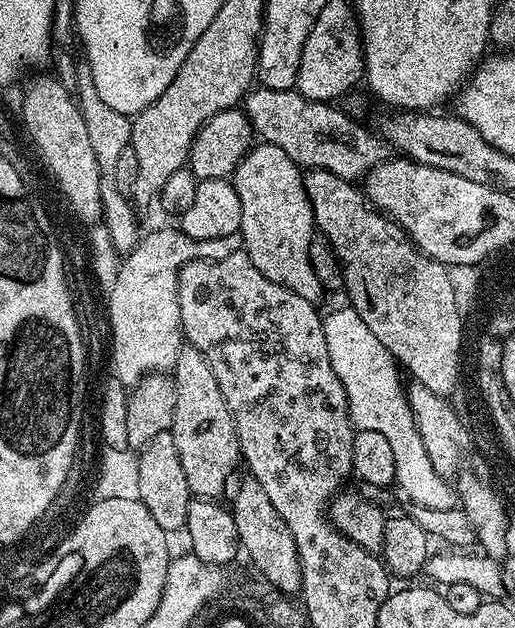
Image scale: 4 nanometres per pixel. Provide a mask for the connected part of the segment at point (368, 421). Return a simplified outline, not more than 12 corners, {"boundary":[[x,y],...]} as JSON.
{"boundary":[[351,305],[325,313],[356,430],[386,436],[395,489],[457,509],[418,436],[392,353]]}

